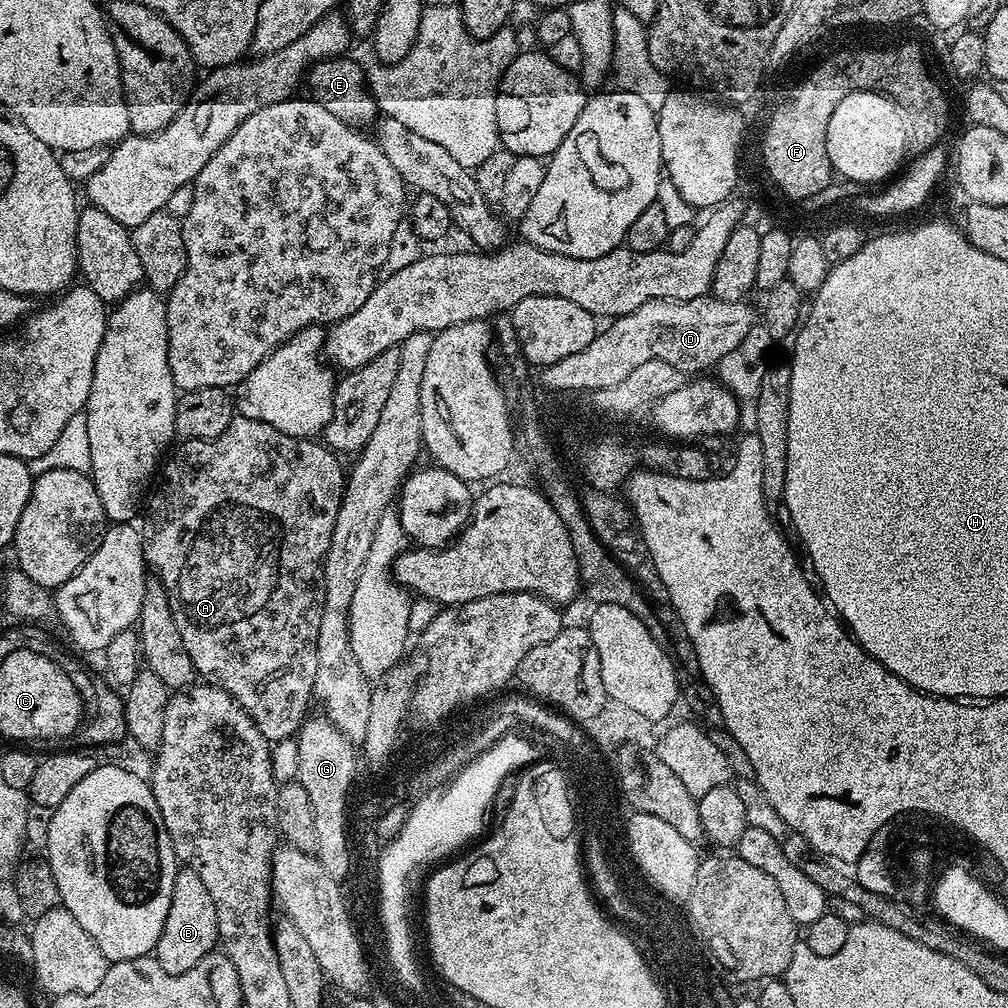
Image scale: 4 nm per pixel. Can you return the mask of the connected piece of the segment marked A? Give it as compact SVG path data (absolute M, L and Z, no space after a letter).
M233 415L230 426L226 426L218 438L184 440L181 448L163 461L162 471L146 500L148 532L146 528L144 558L151 571L153 568L157 572L153 573L166 590L174 622L178 622L178 630L182 634L182 646L186 646L186 654L190 654L194 662L197 677L215 684L223 692L229 692L248 711L270 742L290 739L299 733L309 715L308 703L313 703L314 682L318 678L318 626L324 607L324 559L330 550L330 538L338 518L340 497L346 483L346 468L340 465L341 457L337 453L323 443L316 442L312 438L282 434L282 430L254 418Z

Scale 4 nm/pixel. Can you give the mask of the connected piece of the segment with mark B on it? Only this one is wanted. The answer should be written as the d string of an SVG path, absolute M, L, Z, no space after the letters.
M181 867L174 878L174 894L170 894L170 910L166 914L164 929L154 949L156 959L160 961L162 970L177 976L198 966L202 958L212 955L219 940L218 914L210 890L206 890L202 878L198 878L192 868Z

